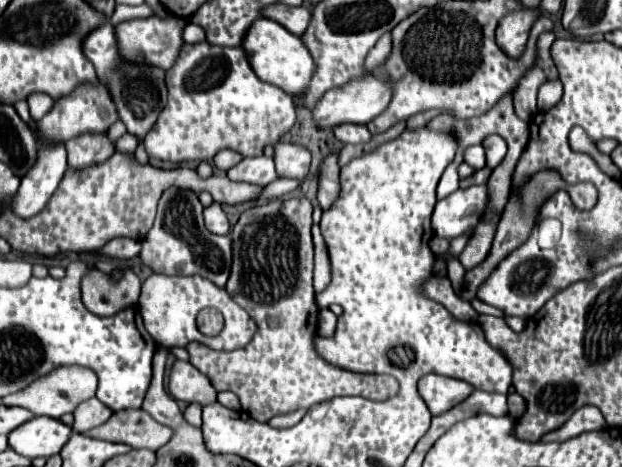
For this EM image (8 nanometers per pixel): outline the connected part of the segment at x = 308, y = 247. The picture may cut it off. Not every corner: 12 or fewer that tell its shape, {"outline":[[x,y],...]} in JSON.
{"outline":[[271,199],[231,231],[227,293],[247,347],[189,363],[255,421],[339,395],[385,401],[391,375],[313,353],[313,205]]}

